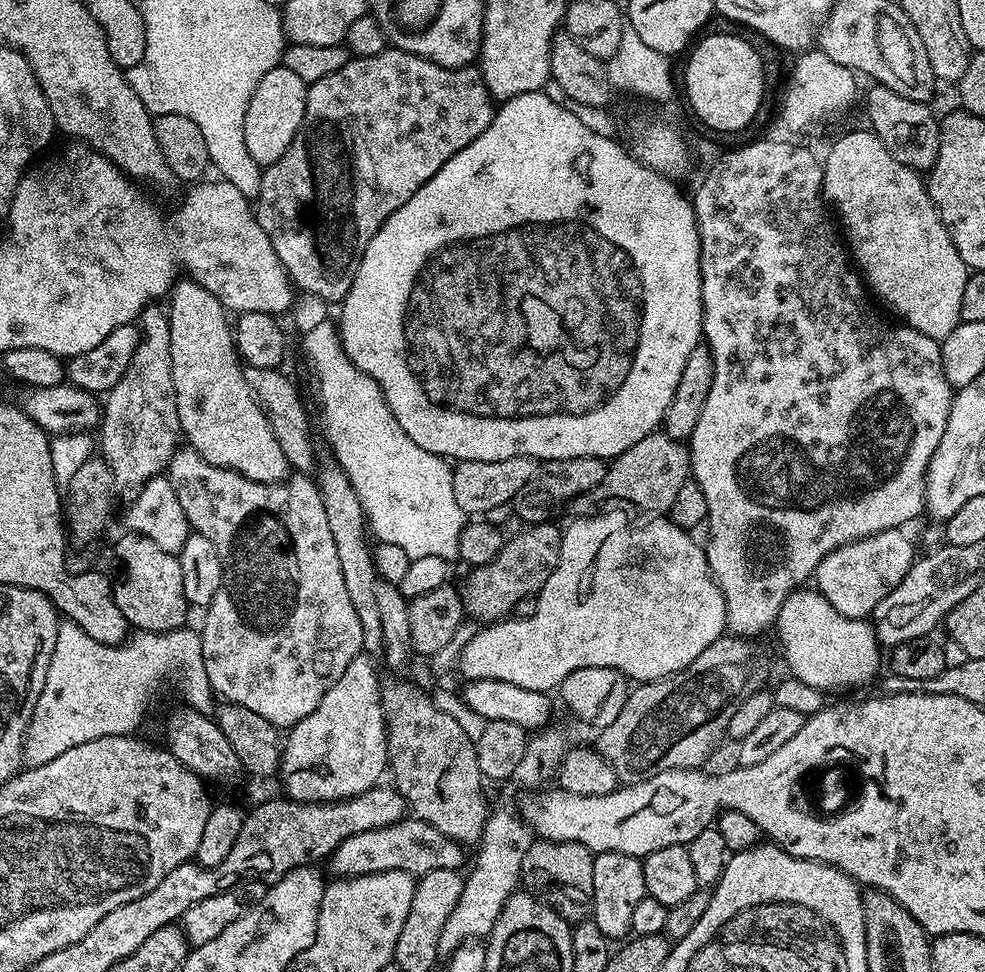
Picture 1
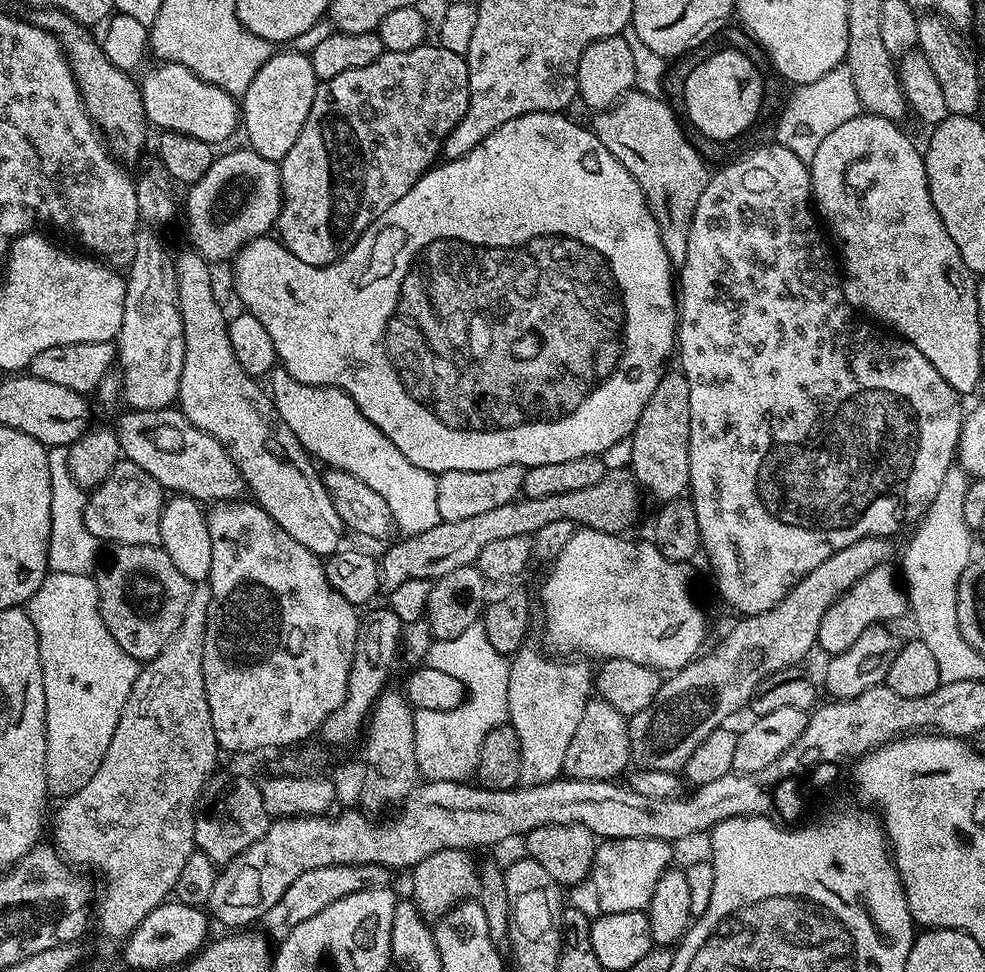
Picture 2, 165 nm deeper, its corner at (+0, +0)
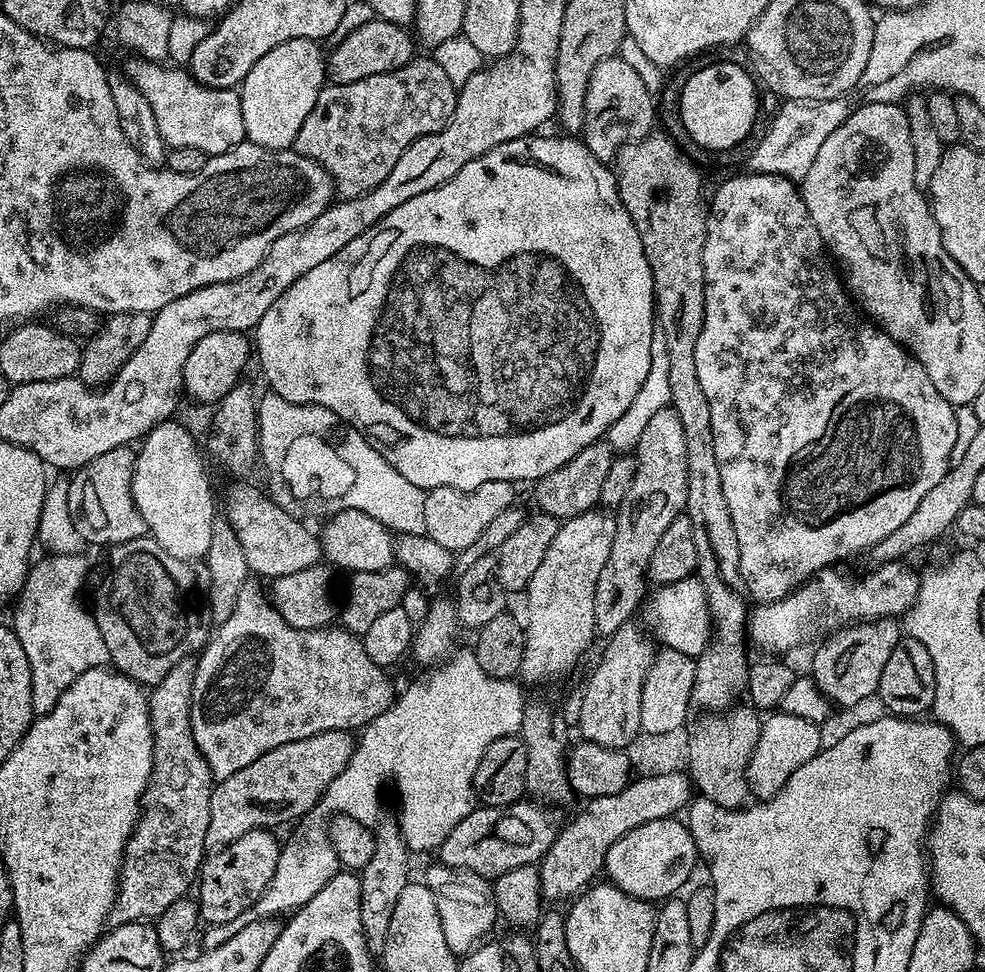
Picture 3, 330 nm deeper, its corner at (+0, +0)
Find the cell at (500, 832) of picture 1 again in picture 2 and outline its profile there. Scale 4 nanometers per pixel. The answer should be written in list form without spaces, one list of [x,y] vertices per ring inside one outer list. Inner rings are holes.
[[[532,642],[525,643],[524,647],[511,657],[508,665],[510,670],[508,718],[511,728],[518,734],[518,742],[522,750],[519,783],[524,786],[545,784],[557,779],[563,773],[570,738],[574,738],[574,730],[578,726],[578,721],[582,719],[582,714],[594,692],[594,672],[591,667],[588,669],[580,661],[583,659],[557,658],[547,651],[544,652],[539,652]]]

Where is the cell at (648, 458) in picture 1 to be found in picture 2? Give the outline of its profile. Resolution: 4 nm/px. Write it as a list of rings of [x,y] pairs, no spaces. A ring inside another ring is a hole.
[[[628,468],[607,470],[604,477],[586,490],[570,490],[566,494],[550,494],[546,498],[517,498],[498,506],[487,514],[474,514],[474,518],[462,518],[458,522],[445,520],[430,530],[413,536],[405,535],[385,556],[379,557],[380,583],[391,590],[410,582],[410,578],[422,578],[433,582],[467,564],[475,565],[478,554],[489,542],[519,536],[535,537],[542,526],[550,522],[570,522],[577,526],[593,528],[599,532],[624,534],[640,516],[642,489]]]

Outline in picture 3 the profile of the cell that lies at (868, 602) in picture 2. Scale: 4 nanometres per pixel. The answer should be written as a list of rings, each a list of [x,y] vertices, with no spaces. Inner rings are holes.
[[[892,618],[862,620],[837,627],[813,654],[811,679],[816,681],[821,694],[839,707],[841,704],[844,708],[852,708],[871,696],[873,699],[879,693],[882,670],[890,659],[890,650],[894,650],[901,635],[901,625]]]

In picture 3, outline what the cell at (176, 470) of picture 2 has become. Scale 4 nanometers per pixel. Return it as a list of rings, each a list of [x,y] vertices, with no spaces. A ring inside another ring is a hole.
[[[240,482],[236,493],[228,500],[226,519],[238,534],[238,542],[242,542],[242,551],[246,553],[249,573],[267,578],[298,574],[298,570],[306,570],[310,566],[321,563],[322,544],[312,537],[312,532],[296,516],[291,516],[284,508],[279,508],[268,496],[263,496],[256,488]]]

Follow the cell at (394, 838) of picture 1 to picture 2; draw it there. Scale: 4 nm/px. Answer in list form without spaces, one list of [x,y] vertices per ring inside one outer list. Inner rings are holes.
[[[331,864],[318,866],[318,870],[306,870],[306,874],[298,874],[294,882],[290,882],[290,890],[270,906],[264,915],[262,928],[273,941],[279,942],[288,936],[306,918],[314,918],[314,914],[322,914],[326,906],[338,902],[338,898],[346,898],[346,894],[361,892],[366,886],[384,886],[389,883],[389,869],[383,864]]]

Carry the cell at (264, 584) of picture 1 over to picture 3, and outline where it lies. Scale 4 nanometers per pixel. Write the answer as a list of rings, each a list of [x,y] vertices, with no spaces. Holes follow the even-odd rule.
[[[255,582],[244,584],[242,590],[238,590],[238,598],[234,602],[234,614],[230,614],[230,618],[226,618],[226,622],[222,622],[211,633],[208,643],[204,645],[196,660],[196,673],[194,674],[194,686],[190,701],[190,726],[198,750],[202,754],[202,758],[206,758],[206,766],[210,766],[213,781],[229,778],[230,775],[237,773],[250,762],[254,762],[256,758],[260,758],[262,754],[282,746],[283,743],[310,738],[311,735],[322,734],[323,731],[363,729],[364,725],[370,723],[374,718],[378,718],[378,714],[386,711],[398,695],[398,688],[392,685],[391,678],[384,672],[387,671],[381,665],[370,662],[370,658],[366,658],[366,650],[361,637],[355,636],[353,632],[348,632],[343,626],[298,630],[294,626],[284,623],[282,614],[278,614],[278,610],[272,607],[272,601],[266,595],[265,589],[263,592]]]

